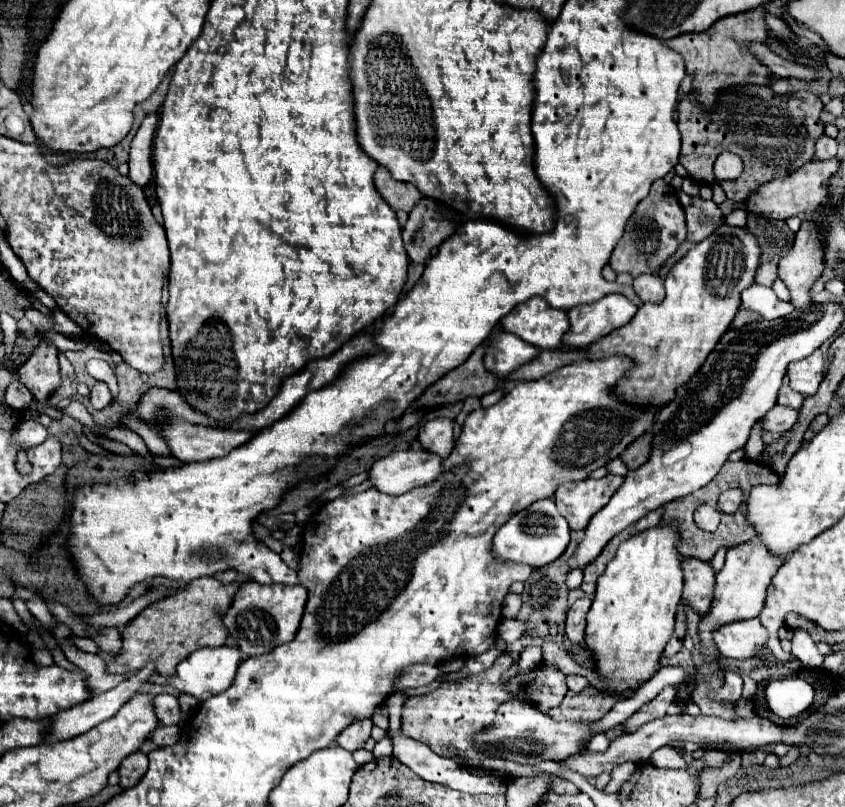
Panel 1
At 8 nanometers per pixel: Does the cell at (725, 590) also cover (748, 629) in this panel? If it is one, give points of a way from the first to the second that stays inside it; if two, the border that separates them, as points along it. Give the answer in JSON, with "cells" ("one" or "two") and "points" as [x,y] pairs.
{"cells":"two","points":[[721,657],[712,636],[716,628],[724,624],[749,620],[759,616]]}

